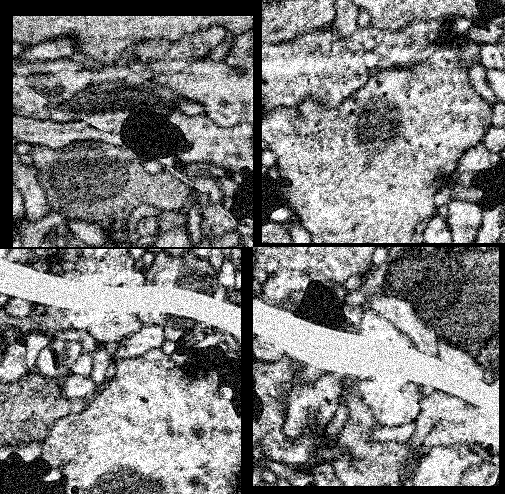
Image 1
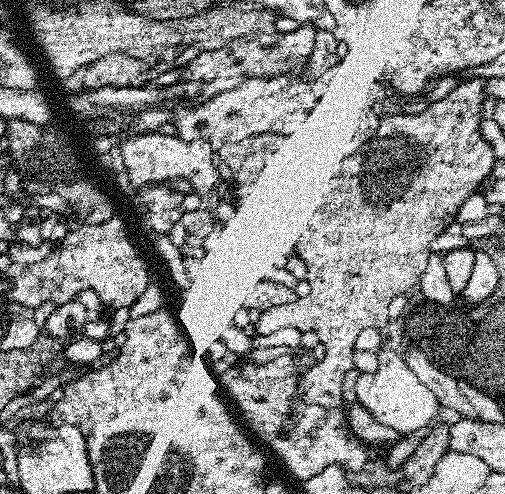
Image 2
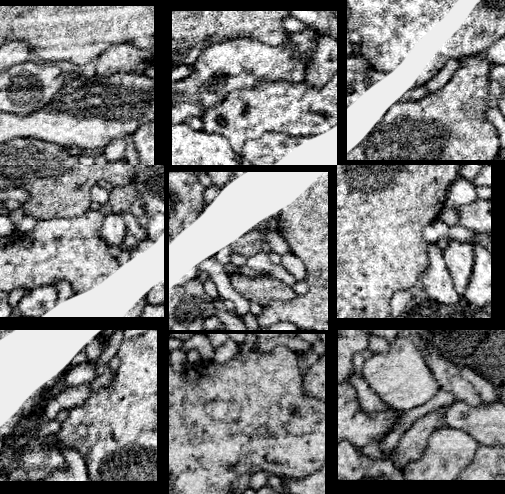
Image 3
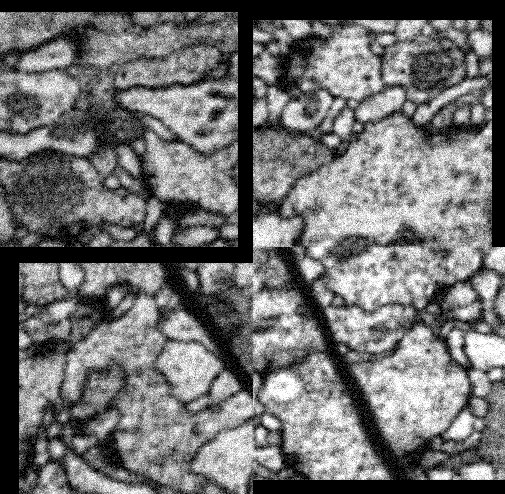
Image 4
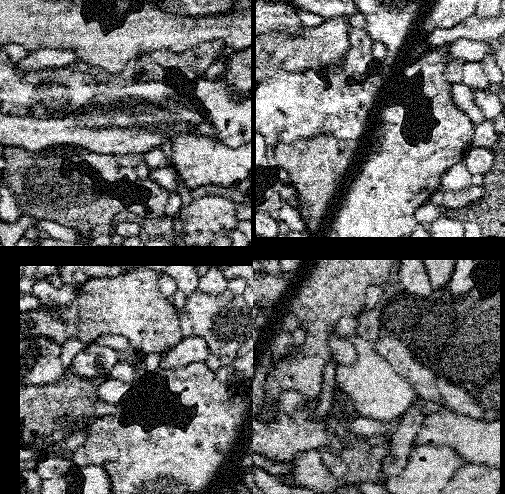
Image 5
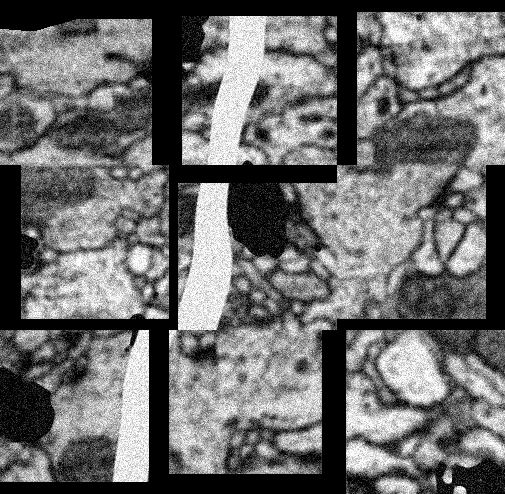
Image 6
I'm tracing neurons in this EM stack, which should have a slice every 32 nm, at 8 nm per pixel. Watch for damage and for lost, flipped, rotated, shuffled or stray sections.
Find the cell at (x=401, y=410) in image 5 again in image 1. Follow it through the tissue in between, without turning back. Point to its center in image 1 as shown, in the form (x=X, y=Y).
(x=397, y=400)

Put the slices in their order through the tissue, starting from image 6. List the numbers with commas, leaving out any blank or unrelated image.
6, 3, 2, 5, 1, 4

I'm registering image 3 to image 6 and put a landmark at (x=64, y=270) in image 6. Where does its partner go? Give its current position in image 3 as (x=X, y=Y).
(x=36, y=239)

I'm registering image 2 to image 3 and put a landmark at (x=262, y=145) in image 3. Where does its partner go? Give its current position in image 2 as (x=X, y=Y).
(x=242, y=148)

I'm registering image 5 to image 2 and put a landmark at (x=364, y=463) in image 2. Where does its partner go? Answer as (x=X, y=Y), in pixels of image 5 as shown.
(x=343, y=451)

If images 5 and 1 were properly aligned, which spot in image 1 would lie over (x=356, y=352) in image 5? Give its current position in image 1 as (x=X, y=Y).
(x=362, y=312)

